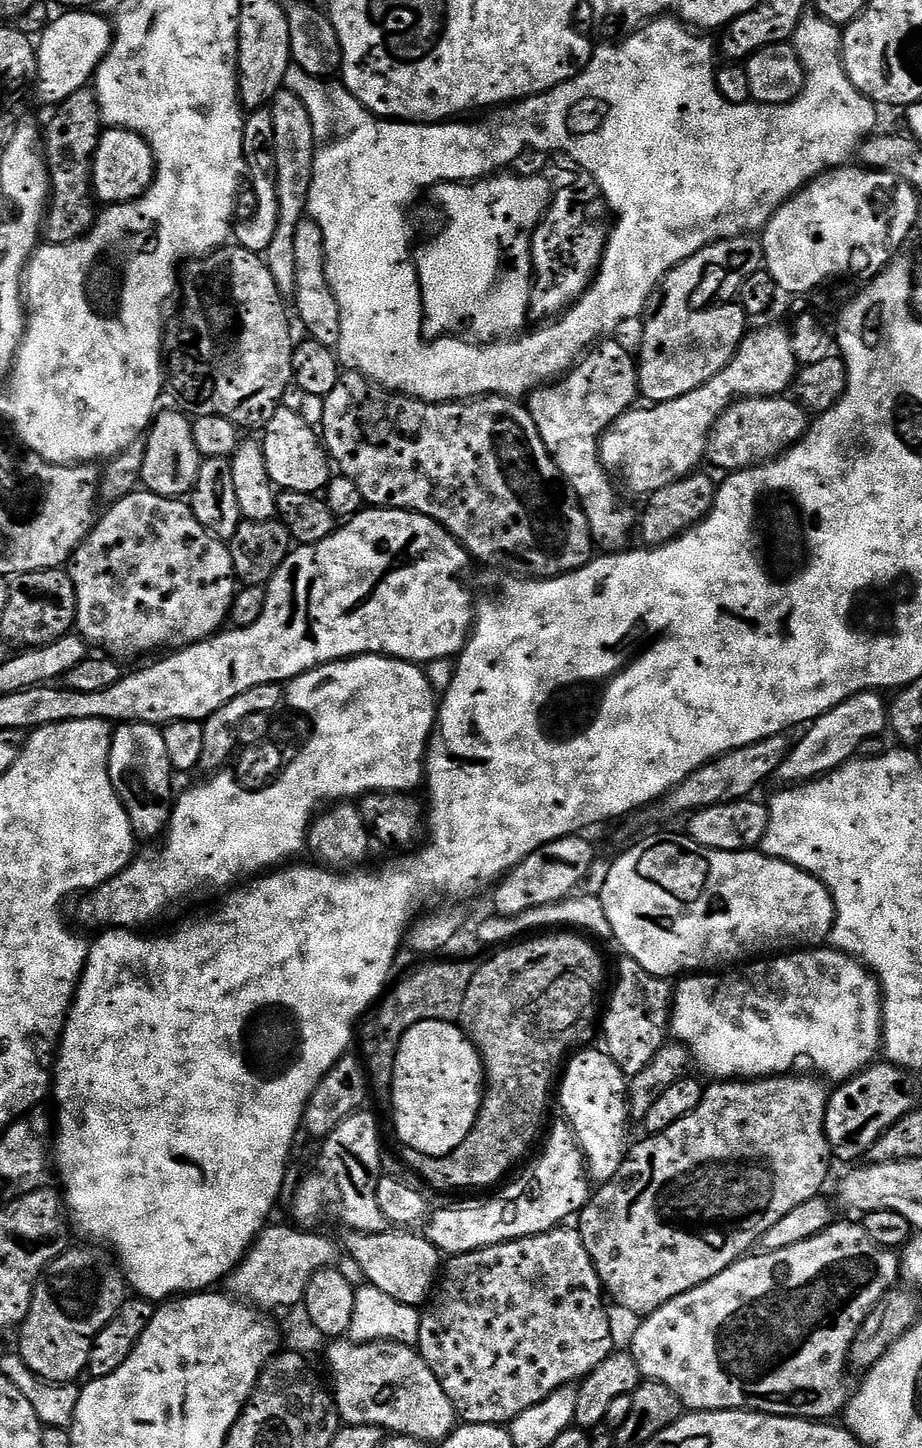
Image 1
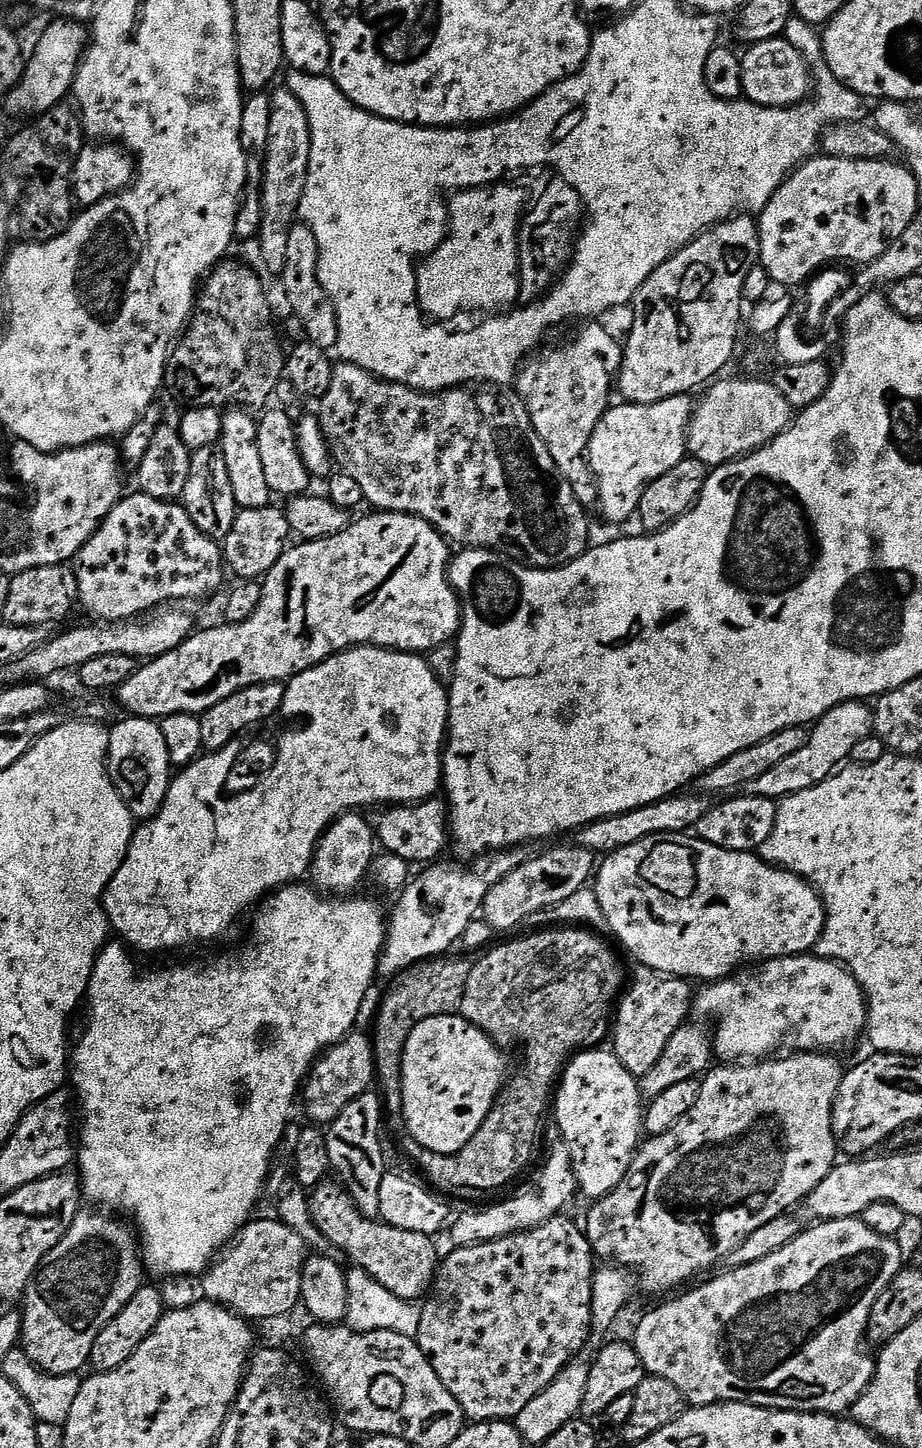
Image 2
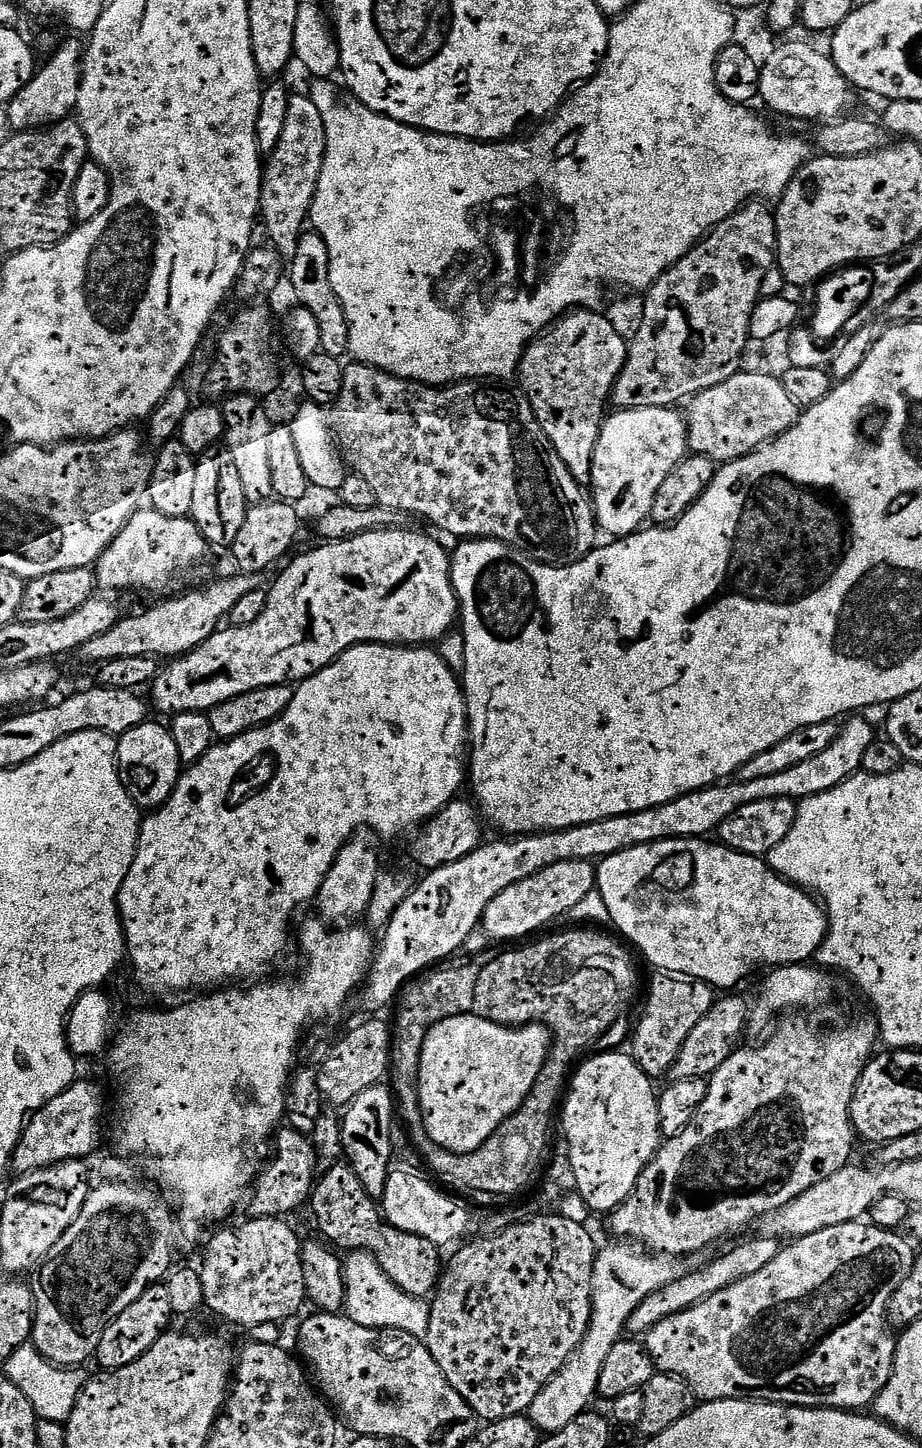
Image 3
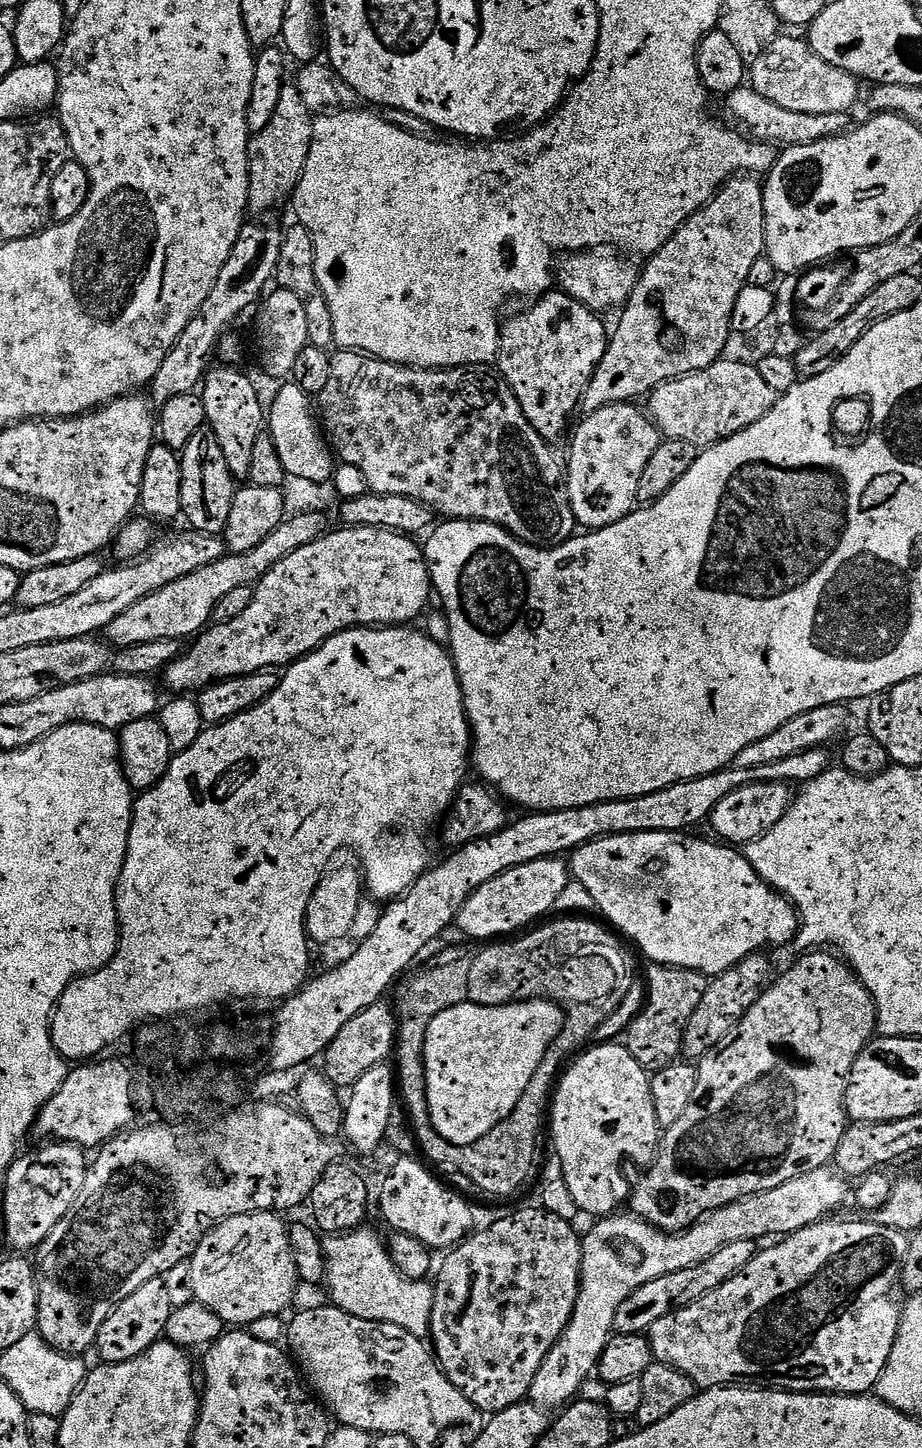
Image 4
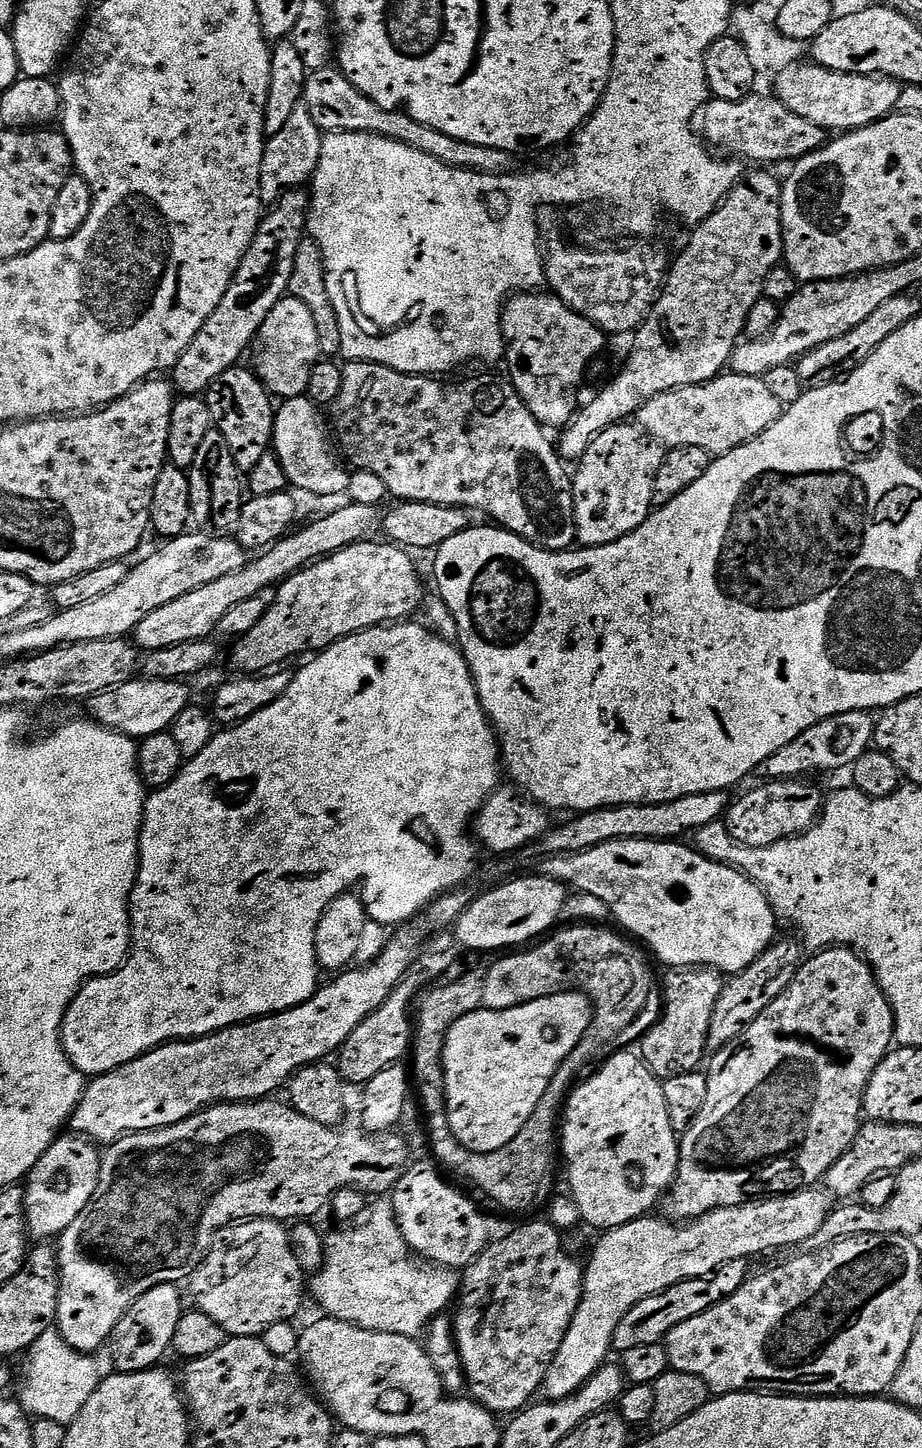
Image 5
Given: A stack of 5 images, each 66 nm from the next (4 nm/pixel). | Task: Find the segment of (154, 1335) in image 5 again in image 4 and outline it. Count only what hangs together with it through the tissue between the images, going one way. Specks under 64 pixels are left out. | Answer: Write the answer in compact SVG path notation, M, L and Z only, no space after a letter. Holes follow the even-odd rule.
M153 1282L145 1287L143 1292L139 1292L134 1298L127 1300L107 1322L100 1326L100 1336L96 1339L96 1348L102 1359L108 1366L117 1364L131 1364L145 1356L155 1344L161 1343L165 1339L167 1324L171 1322L174 1313L174 1303L172 1296L164 1288L159 1288L159 1283Z

